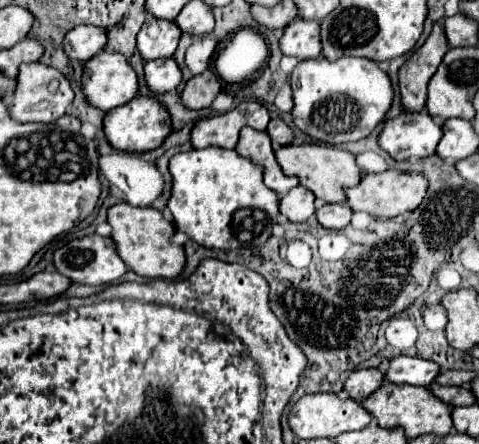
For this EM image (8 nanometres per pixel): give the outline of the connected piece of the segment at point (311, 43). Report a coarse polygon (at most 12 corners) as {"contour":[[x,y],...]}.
{"contour":[[293,20],[279,48],[299,60],[321,54],[319,24]]}

